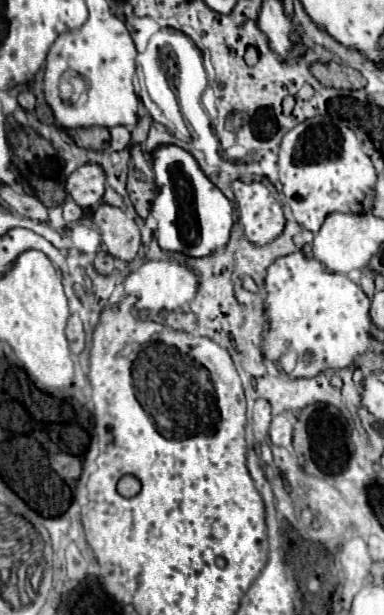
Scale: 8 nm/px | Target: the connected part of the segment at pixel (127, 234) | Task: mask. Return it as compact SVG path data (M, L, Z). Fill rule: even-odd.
M100 205L94 211L92 221L100 227L102 243L106 245L106 251L112 257L124 263L136 259L138 249L142 245L142 233L134 219L126 217L126 213L120 211L118 207Z

